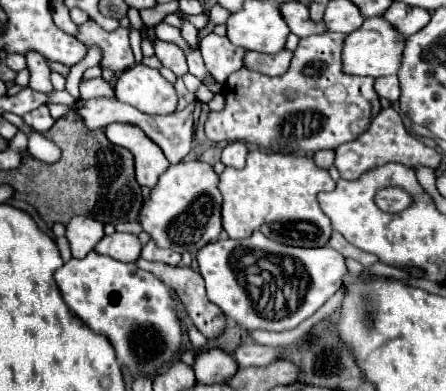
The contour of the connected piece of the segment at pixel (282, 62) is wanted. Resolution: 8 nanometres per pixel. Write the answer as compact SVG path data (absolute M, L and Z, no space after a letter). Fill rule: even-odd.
M282 50L278 54L260 54L260 52L248 52L244 58L244 66L250 70L258 70L268 76L280 76L288 70L292 60L290 50Z

